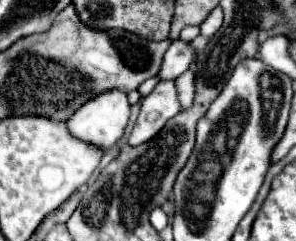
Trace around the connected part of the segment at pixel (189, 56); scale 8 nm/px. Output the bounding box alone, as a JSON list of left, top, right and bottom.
[158,41,196,81]

